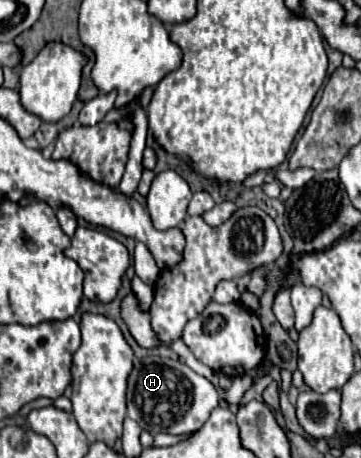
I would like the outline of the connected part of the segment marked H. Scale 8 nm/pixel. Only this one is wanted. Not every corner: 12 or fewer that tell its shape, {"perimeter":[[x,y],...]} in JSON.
{"perimeter":[[135,361],[127,417],[151,435],[193,433],[217,387],[183,361]]}

